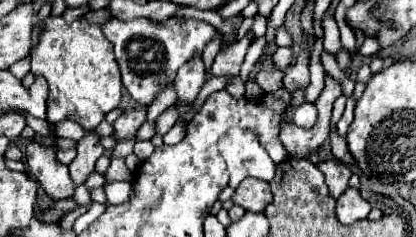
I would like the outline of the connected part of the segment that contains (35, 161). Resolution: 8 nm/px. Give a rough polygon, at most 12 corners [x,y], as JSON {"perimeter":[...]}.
{"perimeter":[[31,141],[31,175],[53,199],[73,195],[67,165],[53,147]]}

